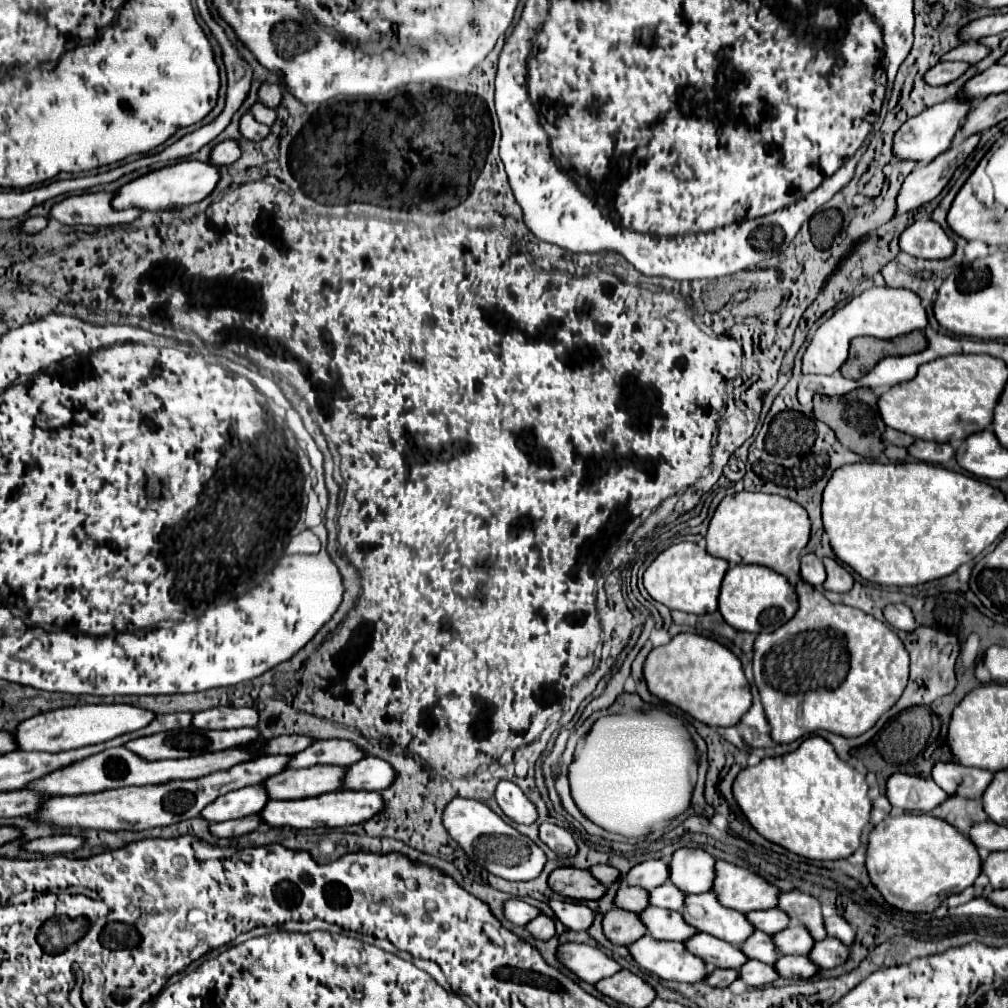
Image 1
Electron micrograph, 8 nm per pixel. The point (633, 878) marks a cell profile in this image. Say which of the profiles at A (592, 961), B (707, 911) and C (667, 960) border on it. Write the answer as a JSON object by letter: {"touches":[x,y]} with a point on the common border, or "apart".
{"A":"apart","B":"apart","C":"apart"}

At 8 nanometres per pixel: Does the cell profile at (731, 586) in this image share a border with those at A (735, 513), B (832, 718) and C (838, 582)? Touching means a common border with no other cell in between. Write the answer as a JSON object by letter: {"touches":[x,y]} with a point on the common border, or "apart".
{"A":{"touches":[766,567]},"B":{"touches":[790,618]},"C":"apart"}

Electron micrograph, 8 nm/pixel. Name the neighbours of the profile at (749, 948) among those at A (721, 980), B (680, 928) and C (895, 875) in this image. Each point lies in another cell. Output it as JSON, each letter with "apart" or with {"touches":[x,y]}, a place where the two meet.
{"A":"apart","B":"apart","C":"apart"}

